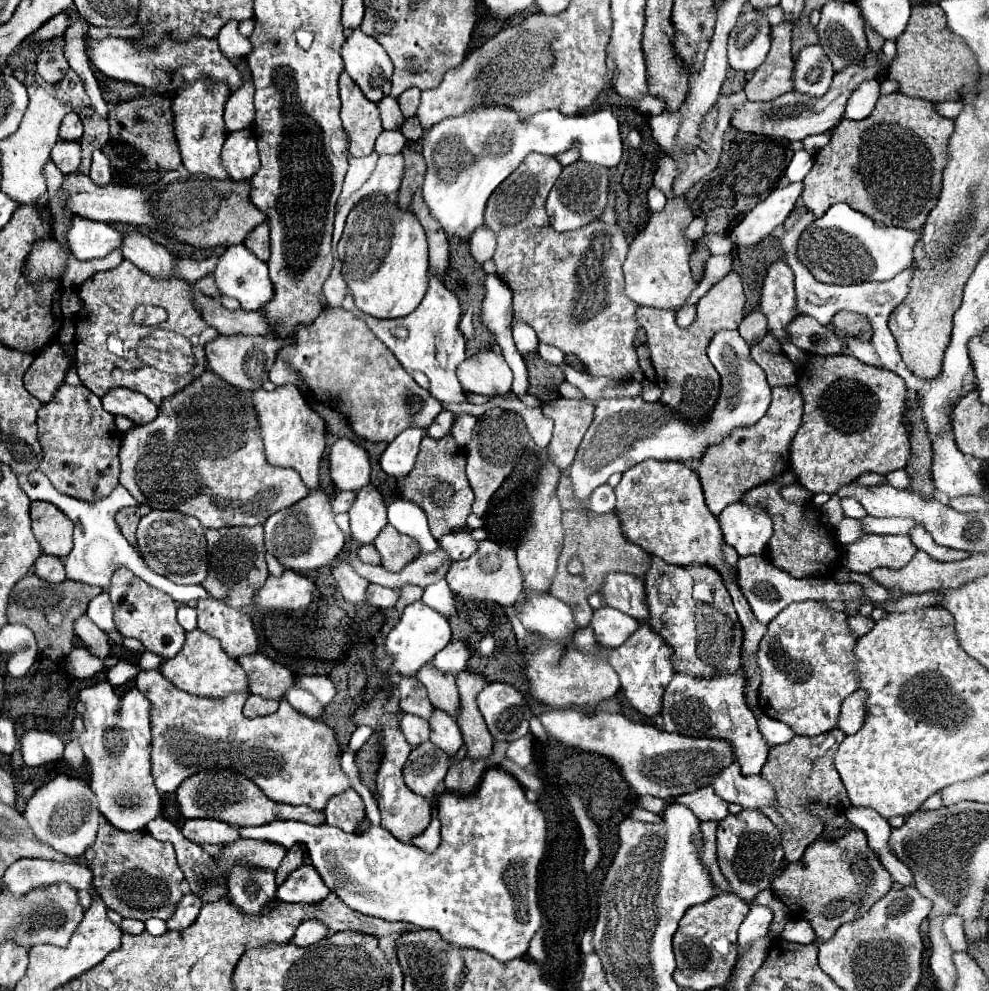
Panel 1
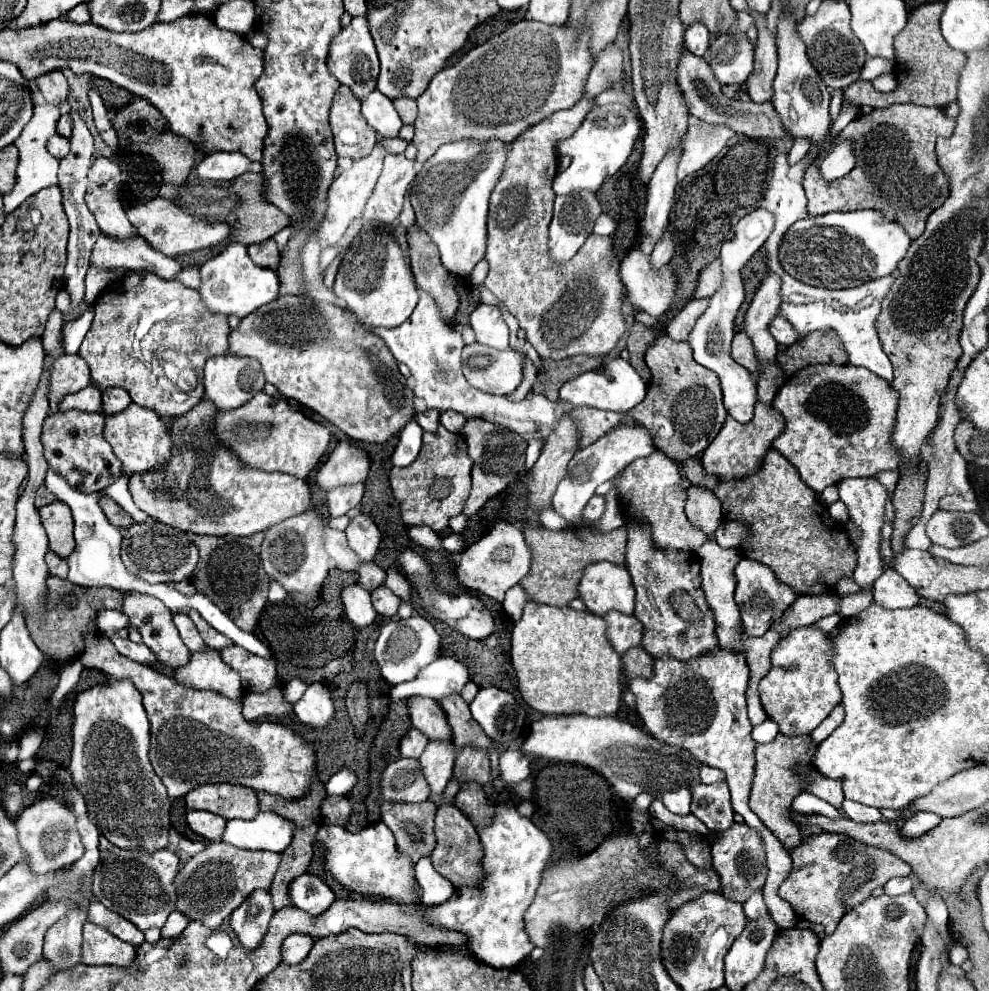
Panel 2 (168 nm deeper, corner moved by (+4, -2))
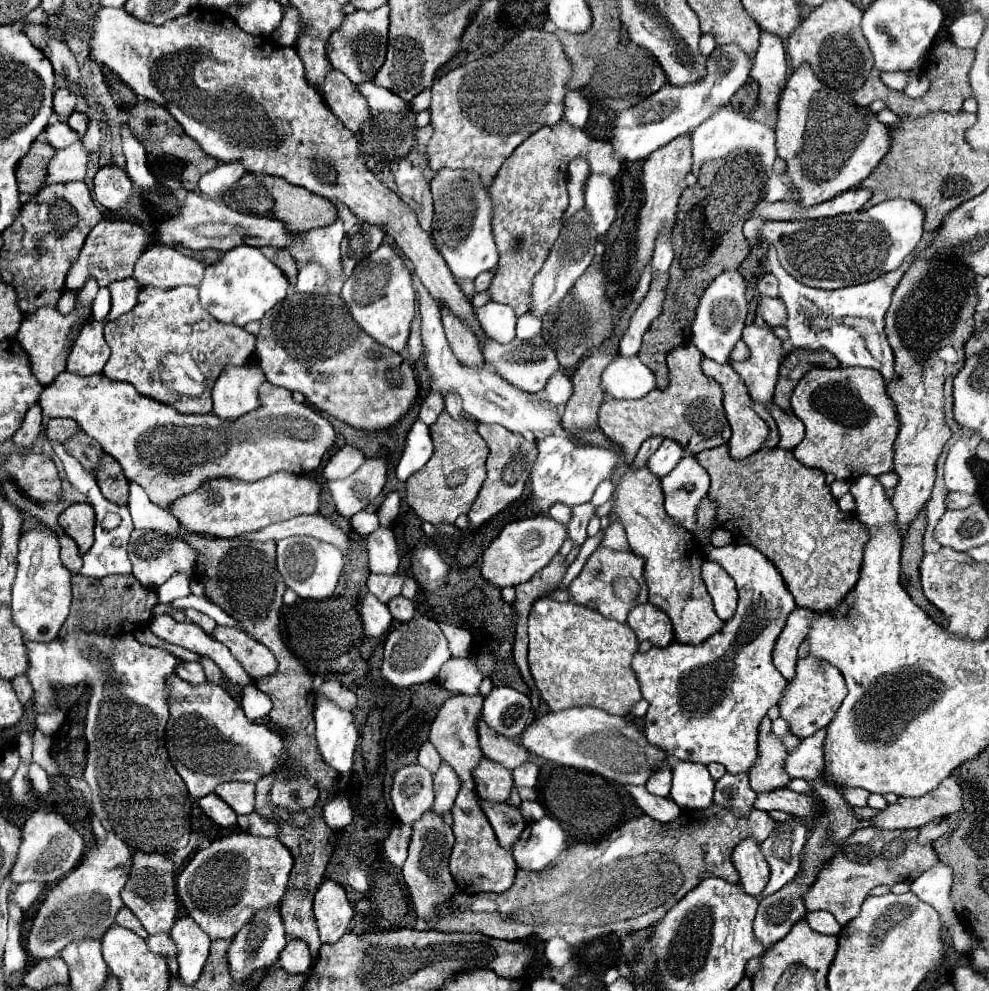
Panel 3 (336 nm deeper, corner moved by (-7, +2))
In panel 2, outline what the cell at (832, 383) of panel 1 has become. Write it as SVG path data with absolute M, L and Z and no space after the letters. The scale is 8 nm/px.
M808 365L782 385L772 405L786 421L784 431L774 441L774 449L798 469L802 481L816 493L822 493L828 485L836 485L846 477L874 477L880 471L892 471L900 465L896 449L890 447L898 393L894 393L888 381L878 379L868 369L852 365Z

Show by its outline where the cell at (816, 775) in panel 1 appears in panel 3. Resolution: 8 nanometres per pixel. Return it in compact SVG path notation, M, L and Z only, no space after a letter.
M763 717L759 725L759 757L749 771L751 789L759 793L783 789L791 783L785 771L785 759L789 751L785 749L783 741L771 731L771 721Z

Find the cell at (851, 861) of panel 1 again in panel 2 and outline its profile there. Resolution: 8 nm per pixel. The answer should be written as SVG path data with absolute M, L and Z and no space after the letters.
M820 833L802 841L790 851L794 867L782 881L778 895L788 901L800 919L818 923L826 935L834 933L836 925L852 907L870 897L872 889L882 887L888 879L898 875L912 875L906 861L882 847L870 847L840 833Z

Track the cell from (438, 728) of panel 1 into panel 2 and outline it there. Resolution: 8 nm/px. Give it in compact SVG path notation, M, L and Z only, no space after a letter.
M430 741L420 757L424 777L430 785L432 795L442 795L450 777L456 759L456 749L452 741Z

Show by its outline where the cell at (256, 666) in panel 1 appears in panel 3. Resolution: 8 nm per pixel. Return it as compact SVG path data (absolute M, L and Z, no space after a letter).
M219 625L213 631L213 637L217 641L221 641L223 645L229 647L229 651L233 653L233 657L243 665L245 673L253 681L277 673L277 659L273 657L273 653L265 645L257 643L245 631L241 631L241 629L229 629L229 627L221 627Z

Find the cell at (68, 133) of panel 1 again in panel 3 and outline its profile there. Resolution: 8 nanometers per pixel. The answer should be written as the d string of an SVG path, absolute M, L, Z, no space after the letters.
M75 111L71 117L69 117L69 127L71 129L75 129L79 135L83 135L85 133L85 129L87 129L87 115L85 113L79 113L79 111Z

